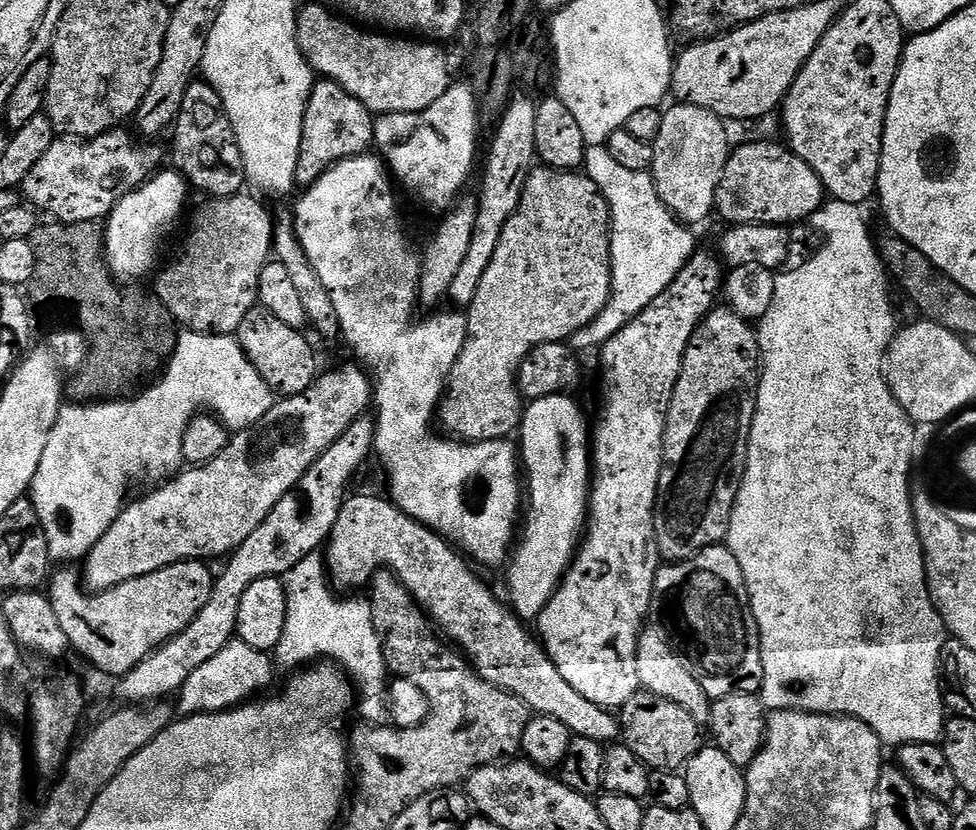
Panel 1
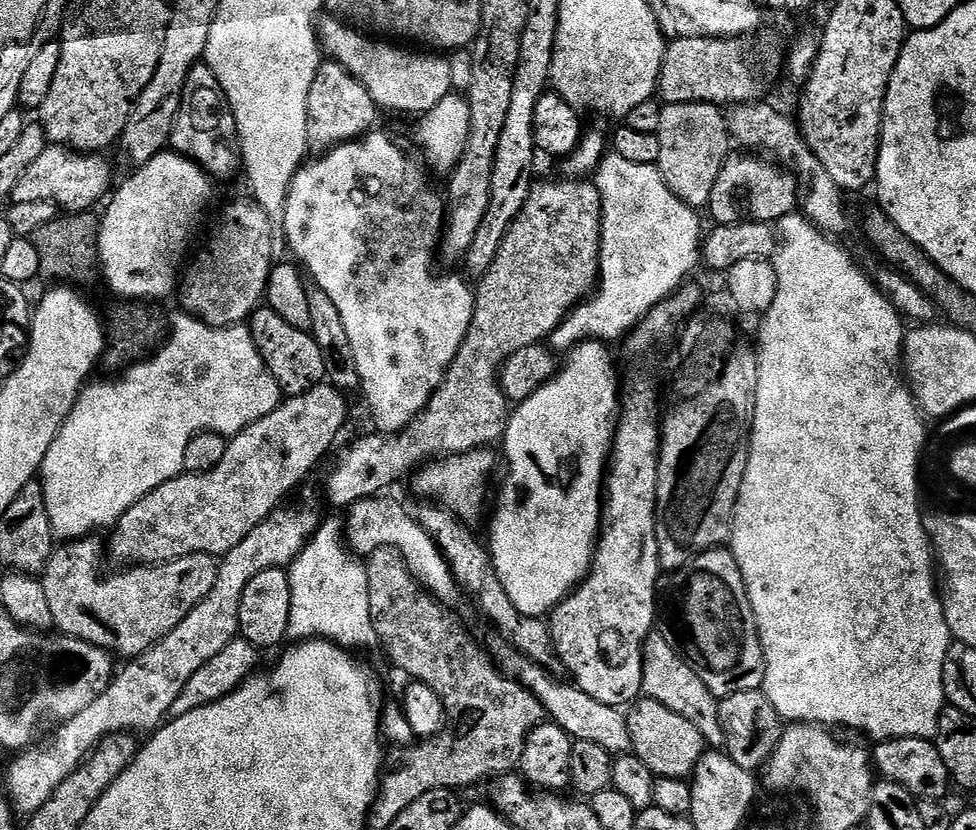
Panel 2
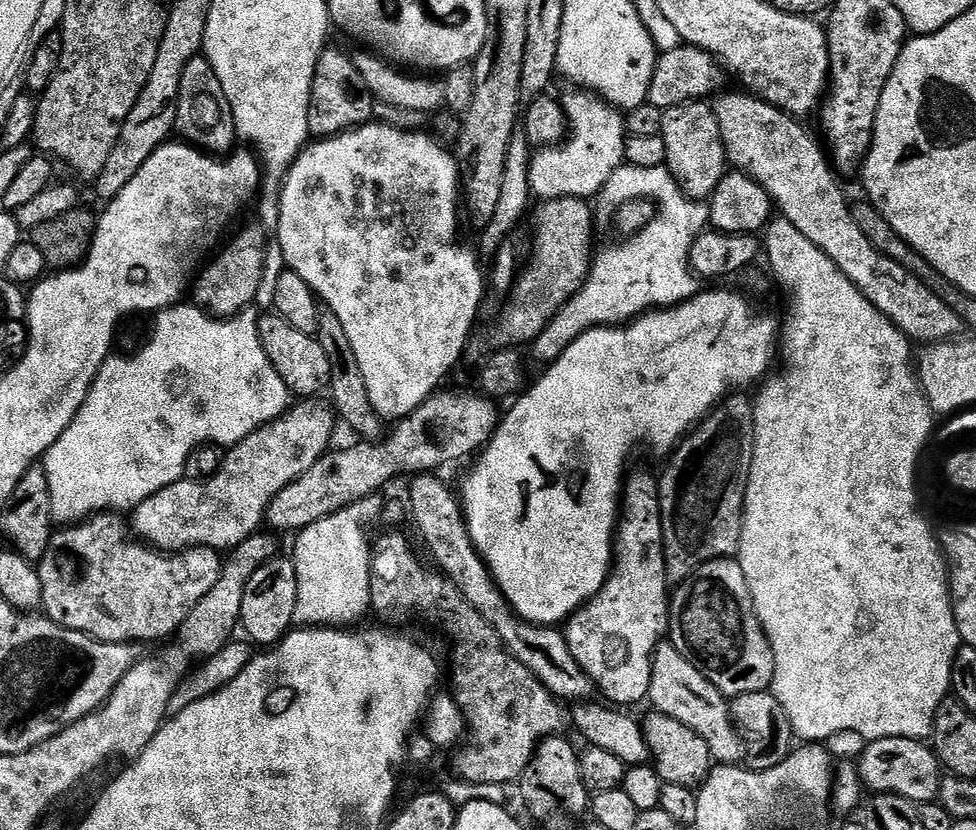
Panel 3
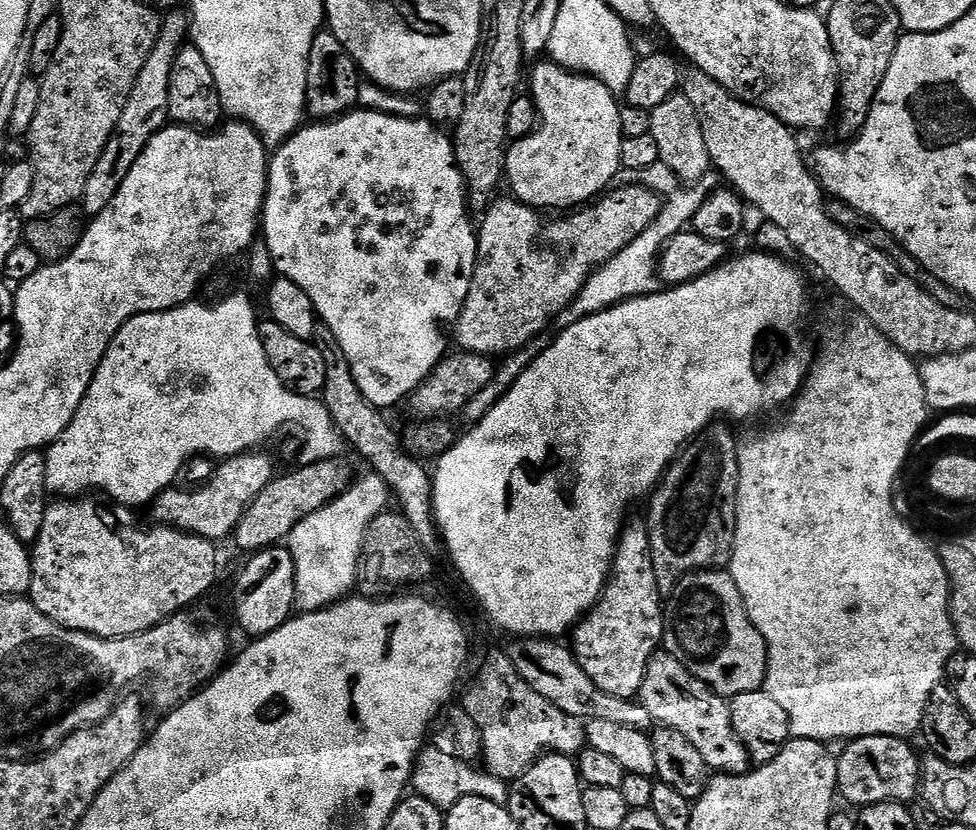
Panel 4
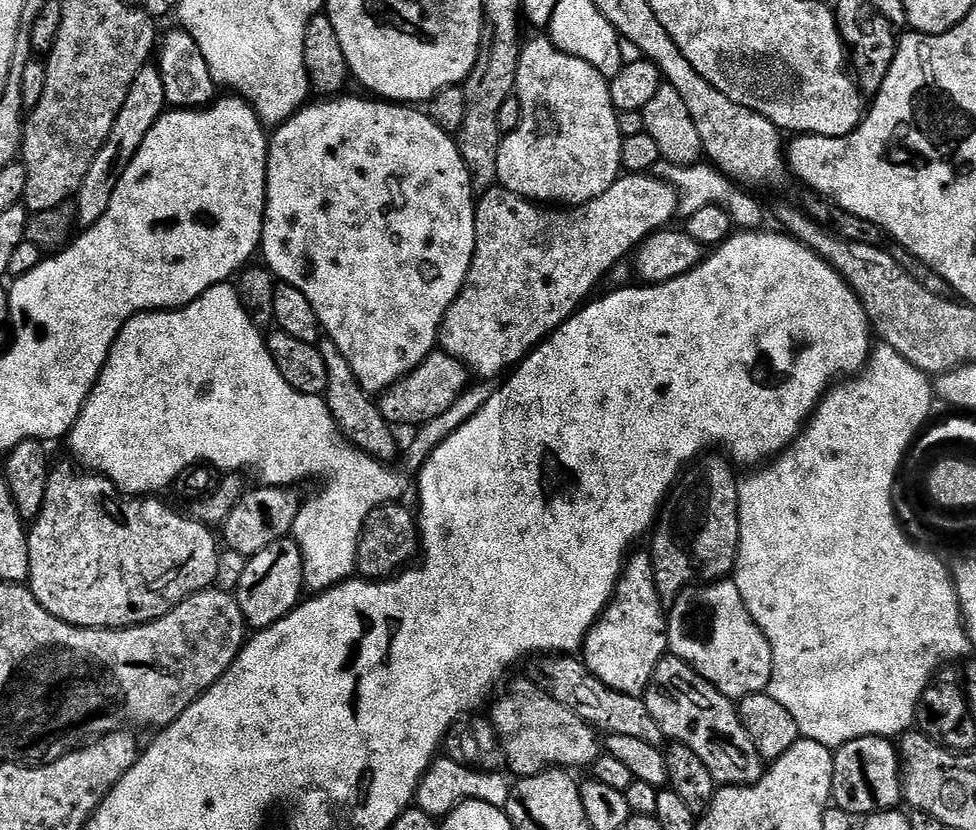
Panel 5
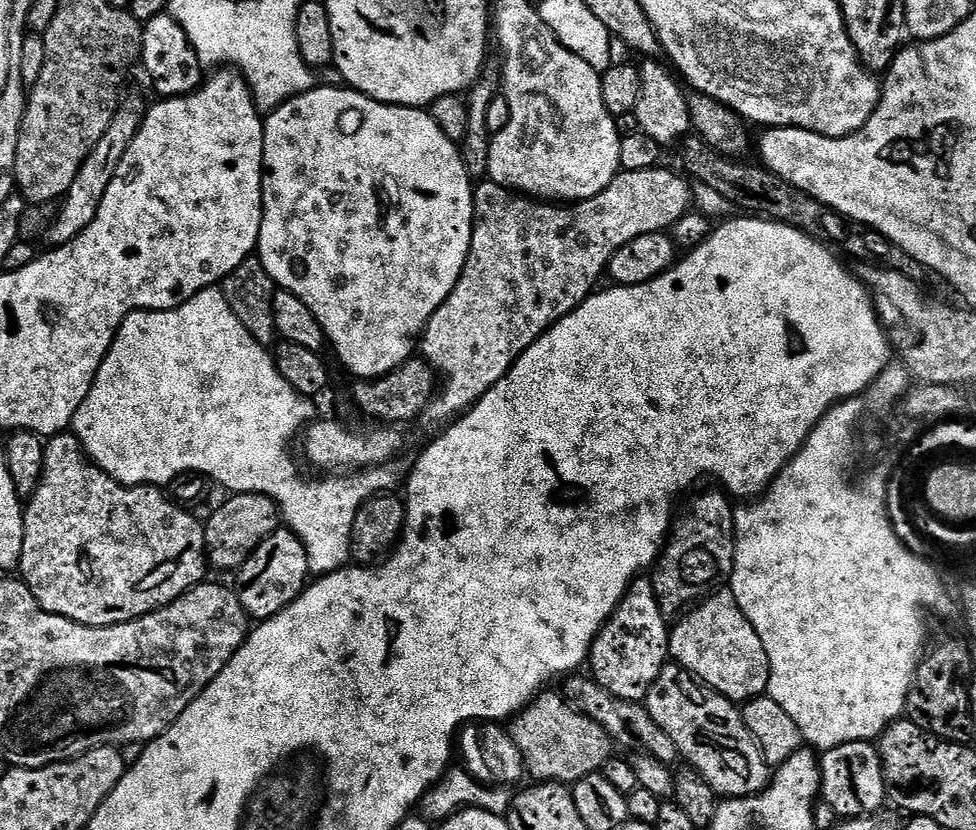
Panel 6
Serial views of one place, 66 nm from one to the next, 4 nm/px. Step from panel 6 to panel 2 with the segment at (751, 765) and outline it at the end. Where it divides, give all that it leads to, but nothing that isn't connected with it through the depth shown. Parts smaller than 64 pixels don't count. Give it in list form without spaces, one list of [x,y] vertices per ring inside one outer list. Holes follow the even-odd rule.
[[[653,634],[644,642],[643,691],[653,700],[660,702],[662,706],[668,707],[674,714],[681,715],[691,725],[696,726],[709,745],[723,745],[724,731],[720,725],[720,700],[705,686],[700,675],[677,651],[673,641],[667,635],[665,636]]]

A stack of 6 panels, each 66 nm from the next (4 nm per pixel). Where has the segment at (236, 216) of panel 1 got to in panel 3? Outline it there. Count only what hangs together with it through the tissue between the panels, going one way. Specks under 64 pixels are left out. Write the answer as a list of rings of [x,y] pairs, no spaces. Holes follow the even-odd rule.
[[[244,228],[230,240],[203,265],[202,271],[194,280],[195,307],[213,318],[231,318],[243,313],[247,309],[244,307],[255,298],[256,291],[260,288],[260,279],[264,276],[263,234],[256,228]]]

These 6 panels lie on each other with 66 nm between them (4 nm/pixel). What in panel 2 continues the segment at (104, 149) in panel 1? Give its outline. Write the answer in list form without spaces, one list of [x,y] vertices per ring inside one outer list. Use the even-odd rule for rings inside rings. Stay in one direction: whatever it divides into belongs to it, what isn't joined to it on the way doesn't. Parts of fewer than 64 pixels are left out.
[[[49,146],[42,158],[36,159],[34,166],[30,166],[26,174],[22,174],[22,182],[18,182],[18,186],[14,186],[12,191],[11,203],[48,202],[68,214],[95,209],[95,204],[100,199],[103,201],[114,188],[112,168],[103,160],[104,158],[100,154],[73,152],[67,146]]]

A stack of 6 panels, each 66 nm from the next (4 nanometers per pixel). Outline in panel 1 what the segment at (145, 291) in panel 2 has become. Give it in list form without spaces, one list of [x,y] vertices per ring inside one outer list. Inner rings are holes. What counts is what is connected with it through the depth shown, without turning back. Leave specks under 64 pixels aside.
[[[161,170],[140,188],[135,188],[118,205],[106,220],[104,244],[108,257],[108,267],[115,277],[124,282],[143,281],[157,271],[160,247],[172,232],[172,227],[180,220],[184,207],[188,204],[190,185],[179,171]]]

